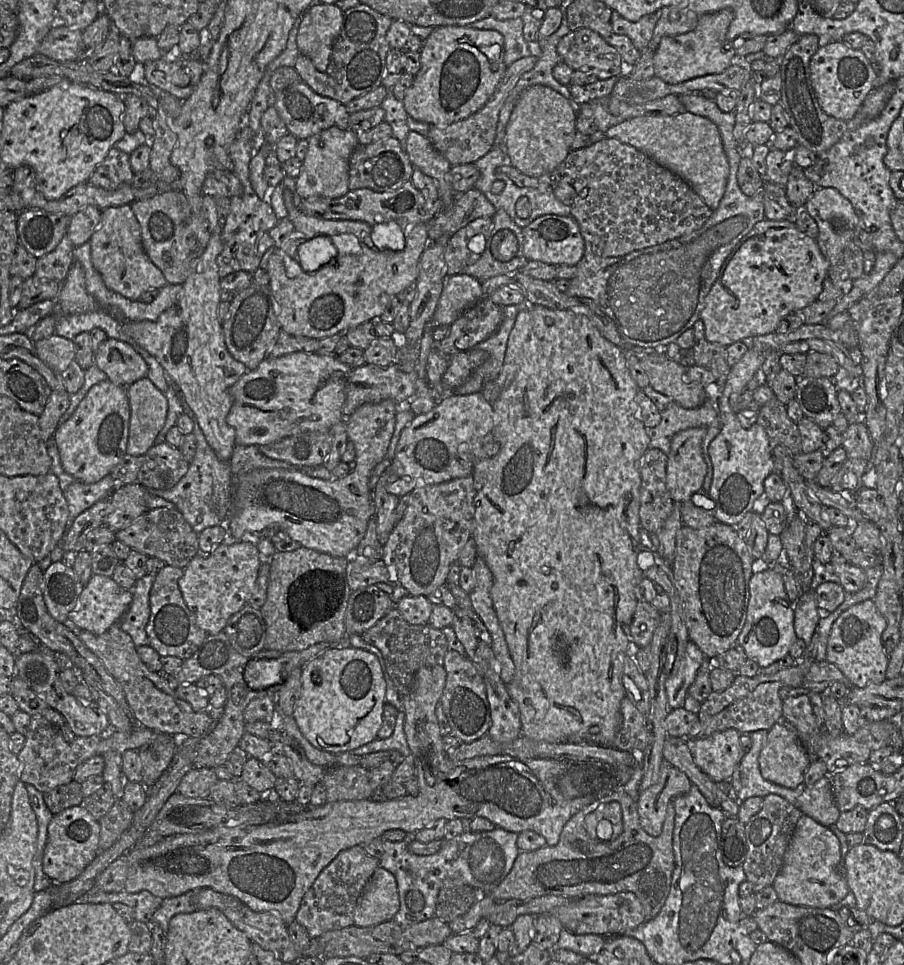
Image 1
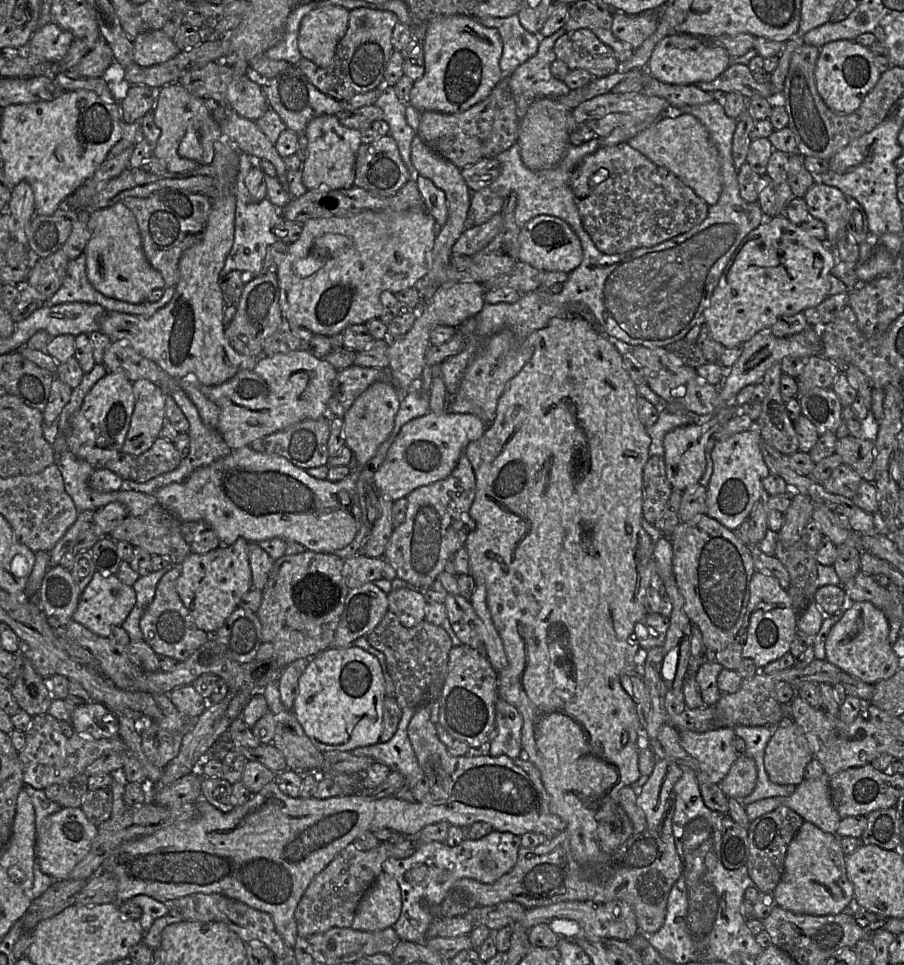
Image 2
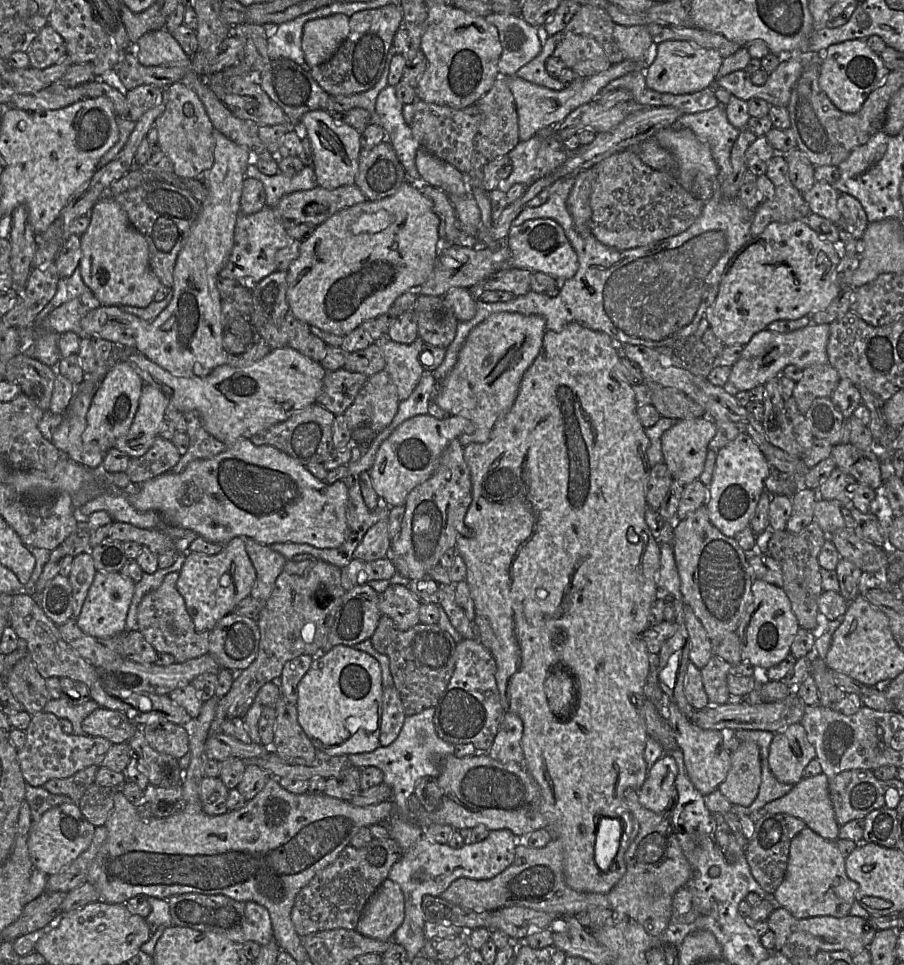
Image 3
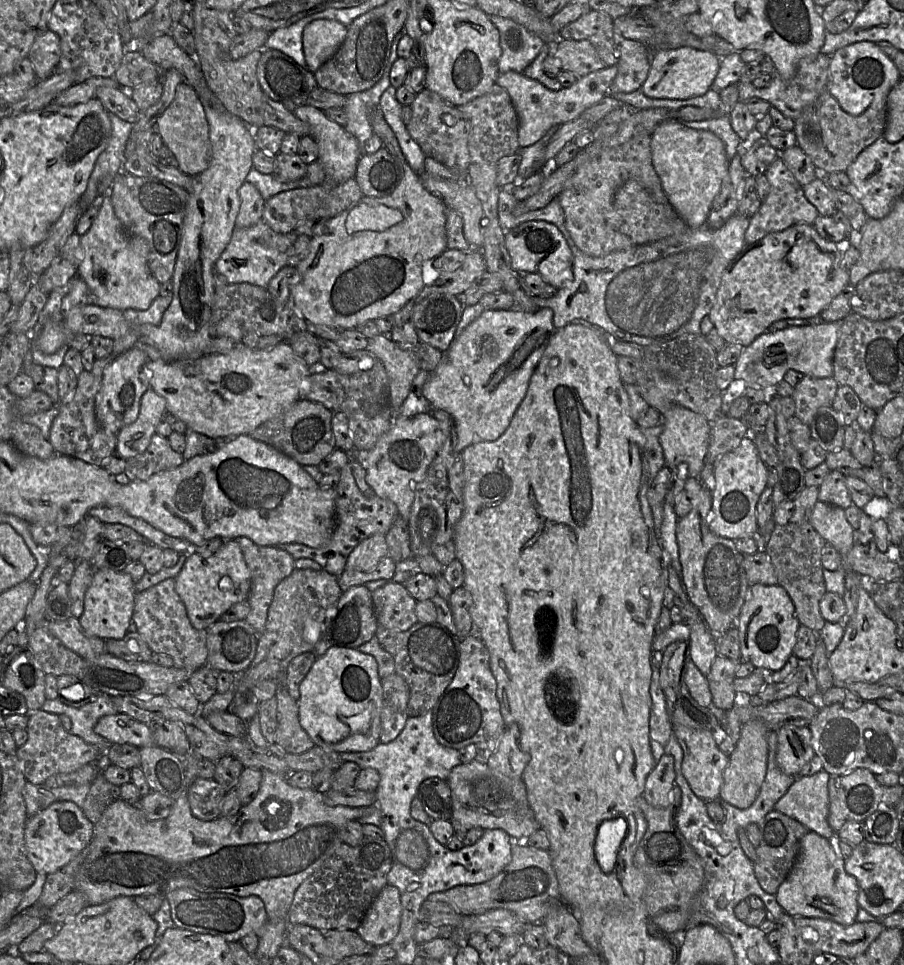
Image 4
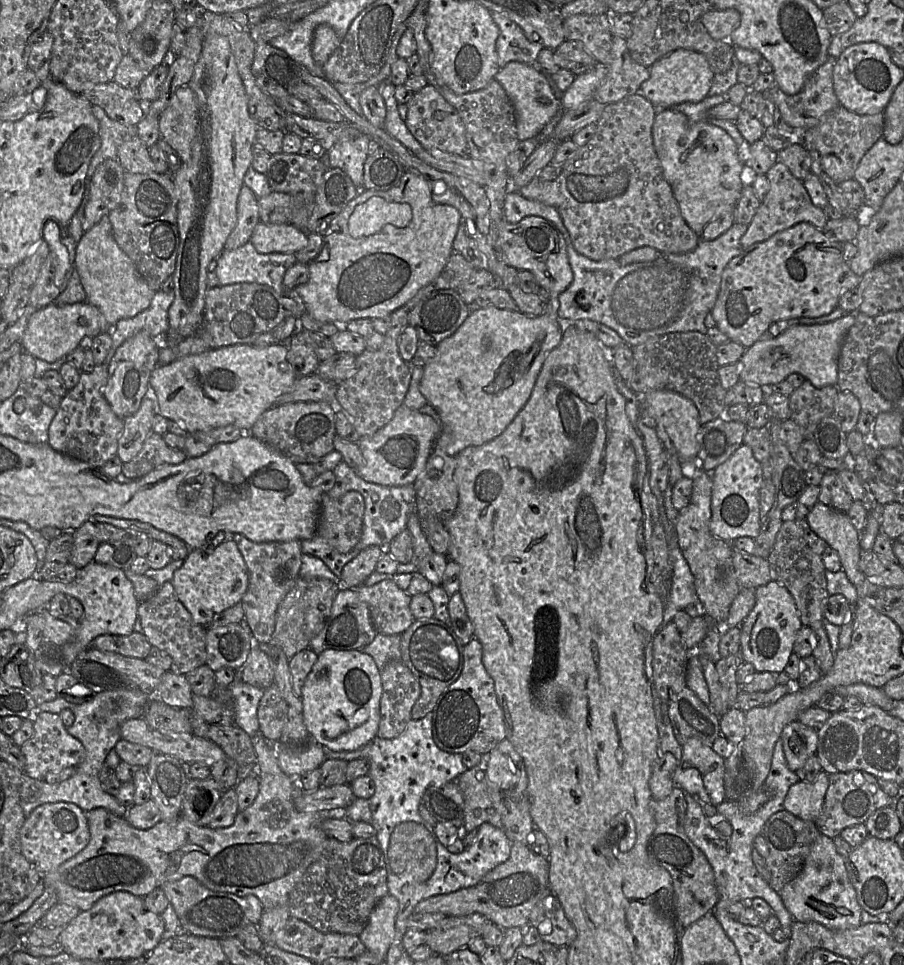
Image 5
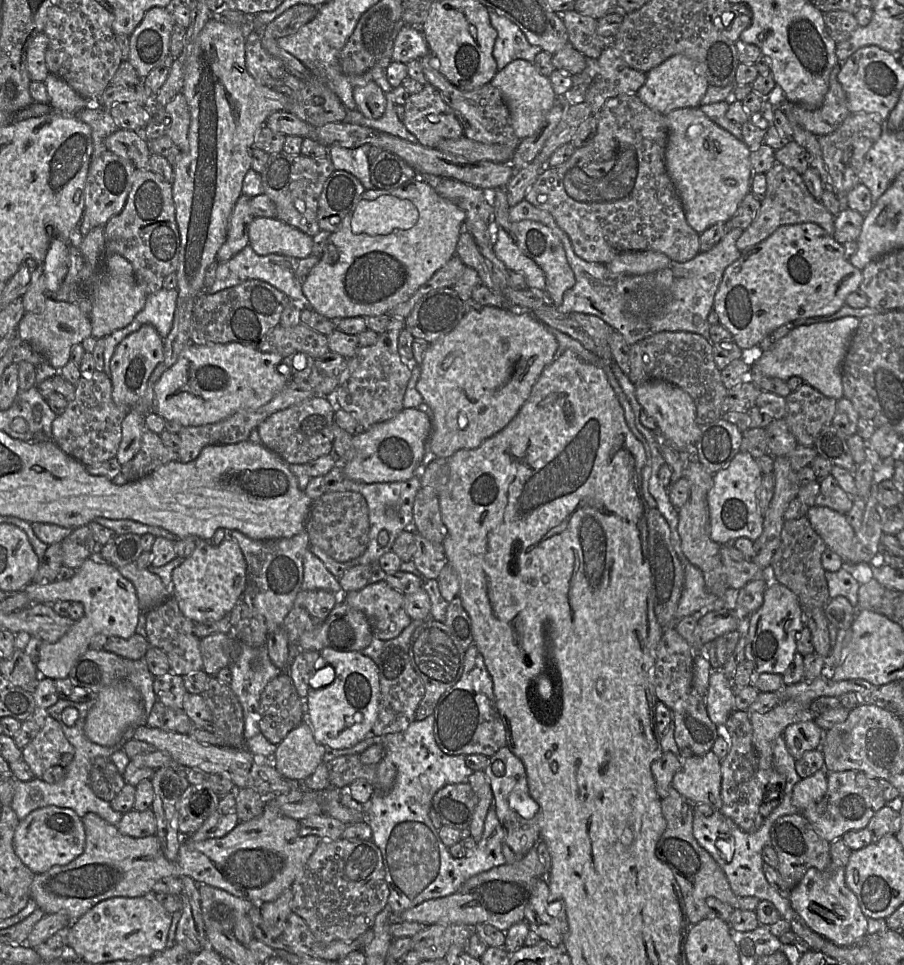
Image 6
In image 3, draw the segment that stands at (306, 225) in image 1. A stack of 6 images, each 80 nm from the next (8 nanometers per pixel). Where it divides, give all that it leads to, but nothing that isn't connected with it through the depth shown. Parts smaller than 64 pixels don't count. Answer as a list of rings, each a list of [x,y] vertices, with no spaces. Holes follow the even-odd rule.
[[[408,180],[400,186],[396,193],[389,197],[375,201],[366,200],[338,211],[326,221],[317,225],[311,235],[301,242],[299,256],[290,264],[287,270],[286,299],[290,312],[295,318],[310,327],[316,327],[322,331],[342,337],[362,323],[387,314],[397,297],[405,292],[418,290],[433,272],[442,244],[439,236],[439,226],[440,219],[433,210],[432,201],[423,194],[420,185],[412,184]]]

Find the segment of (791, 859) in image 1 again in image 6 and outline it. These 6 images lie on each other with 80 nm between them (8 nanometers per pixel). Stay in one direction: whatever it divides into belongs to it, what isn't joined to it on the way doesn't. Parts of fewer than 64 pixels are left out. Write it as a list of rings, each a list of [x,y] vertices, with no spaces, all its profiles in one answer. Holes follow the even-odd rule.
[[[831,862],[822,871],[807,870],[801,881],[788,893],[792,909],[815,932],[839,946],[853,946],[867,934],[868,917],[858,903],[856,895],[845,882],[845,867]]]

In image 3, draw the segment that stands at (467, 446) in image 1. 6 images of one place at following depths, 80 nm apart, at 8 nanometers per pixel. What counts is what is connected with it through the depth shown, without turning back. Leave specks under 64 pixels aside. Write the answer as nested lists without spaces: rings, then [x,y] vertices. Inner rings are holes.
[[[426,414],[404,421],[381,443],[369,470],[380,500],[390,507],[405,505],[408,494],[433,474],[448,444],[463,434],[473,434],[475,430],[473,422],[461,416],[450,415],[440,420]]]

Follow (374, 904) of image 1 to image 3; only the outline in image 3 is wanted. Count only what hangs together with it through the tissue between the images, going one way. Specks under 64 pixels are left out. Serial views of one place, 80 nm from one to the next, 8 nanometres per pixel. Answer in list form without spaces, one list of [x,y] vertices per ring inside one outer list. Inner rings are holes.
[[[388,877],[367,902],[355,930],[369,938],[390,940],[403,919],[404,894]]]

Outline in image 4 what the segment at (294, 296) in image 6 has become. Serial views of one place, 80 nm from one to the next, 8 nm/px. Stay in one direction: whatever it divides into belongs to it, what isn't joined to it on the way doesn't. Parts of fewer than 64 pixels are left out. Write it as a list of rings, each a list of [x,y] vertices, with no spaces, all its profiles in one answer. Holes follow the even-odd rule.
[[[263,220],[248,228],[235,227],[228,246],[215,263],[216,272],[225,276],[228,284],[249,283],[251,285],[267,289],[271,279],[283,267],[287,266],[289,258],[289,255],[286,252],[280,252],[267,246],[267,239],[272,235],[272,233],[274,233],[274,231]]]

